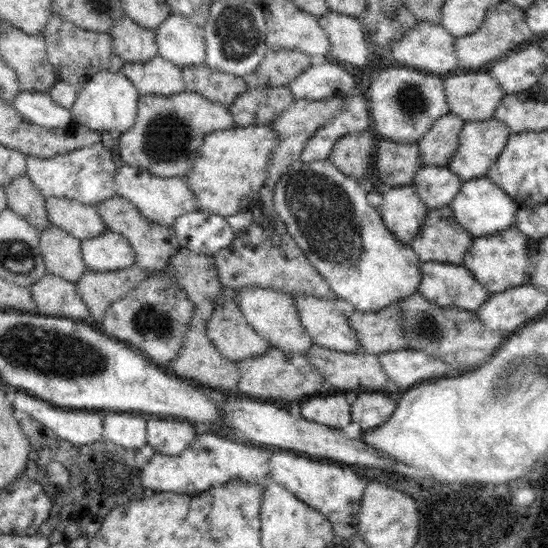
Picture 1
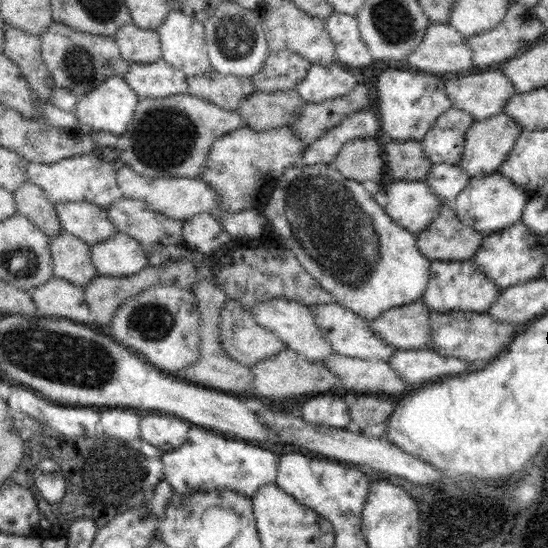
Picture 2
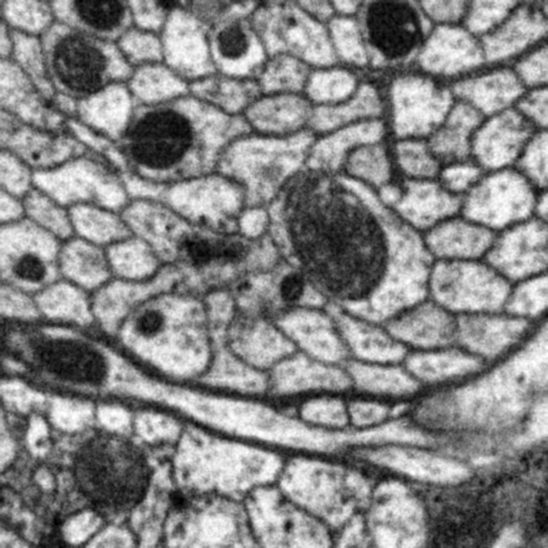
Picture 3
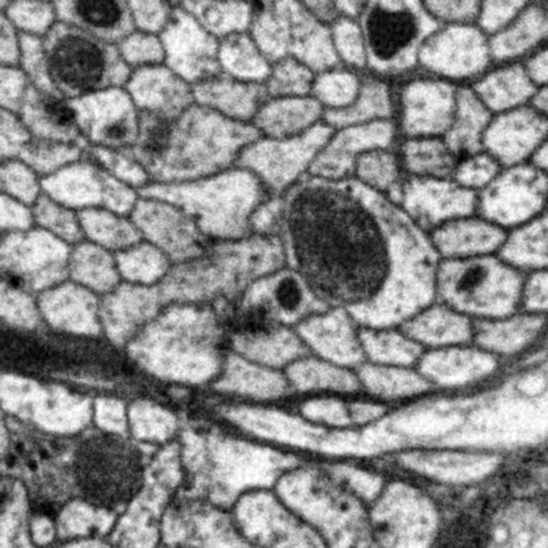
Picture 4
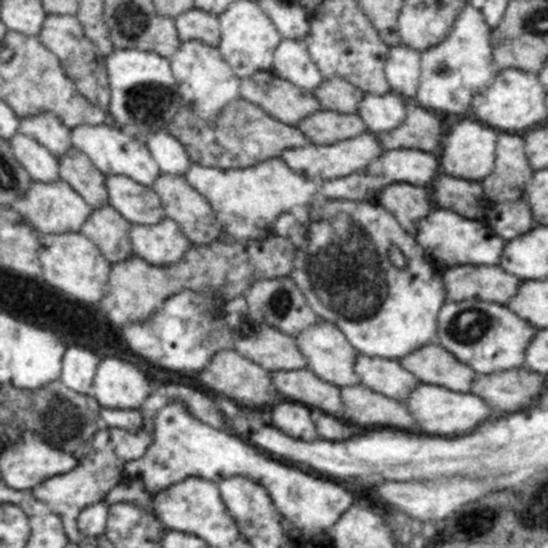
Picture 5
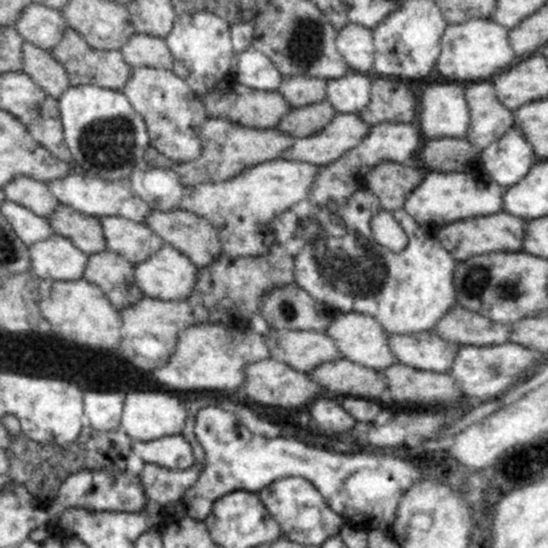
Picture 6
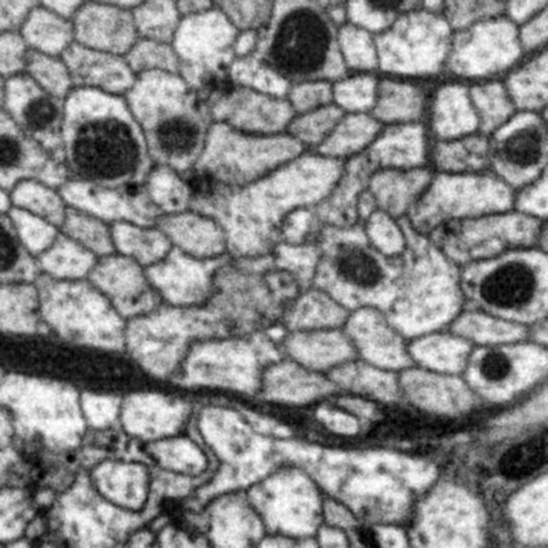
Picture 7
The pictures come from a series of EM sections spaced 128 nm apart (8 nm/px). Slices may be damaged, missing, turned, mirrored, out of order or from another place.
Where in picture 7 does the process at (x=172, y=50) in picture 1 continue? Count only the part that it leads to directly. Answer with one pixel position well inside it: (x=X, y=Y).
(x=206, y=42)

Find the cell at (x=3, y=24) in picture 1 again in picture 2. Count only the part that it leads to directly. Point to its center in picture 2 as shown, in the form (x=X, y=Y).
(x=25, y=50)

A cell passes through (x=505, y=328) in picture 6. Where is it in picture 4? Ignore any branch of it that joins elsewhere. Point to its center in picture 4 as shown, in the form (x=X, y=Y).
(x=439, y=327)

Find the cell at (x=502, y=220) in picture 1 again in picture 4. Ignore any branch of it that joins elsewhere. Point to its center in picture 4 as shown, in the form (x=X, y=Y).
(x=519, y=193)

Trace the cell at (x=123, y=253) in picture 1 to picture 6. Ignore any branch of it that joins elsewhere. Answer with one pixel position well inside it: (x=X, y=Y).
(x=169, y=275)

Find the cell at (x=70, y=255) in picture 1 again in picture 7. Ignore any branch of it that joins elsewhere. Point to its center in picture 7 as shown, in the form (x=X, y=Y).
(x=123, y=281)

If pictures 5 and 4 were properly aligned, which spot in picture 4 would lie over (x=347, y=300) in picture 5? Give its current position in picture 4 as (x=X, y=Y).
(x=351, y=283)

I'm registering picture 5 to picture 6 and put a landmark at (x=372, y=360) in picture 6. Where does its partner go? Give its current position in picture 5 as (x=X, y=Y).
(x=350, y=380)

